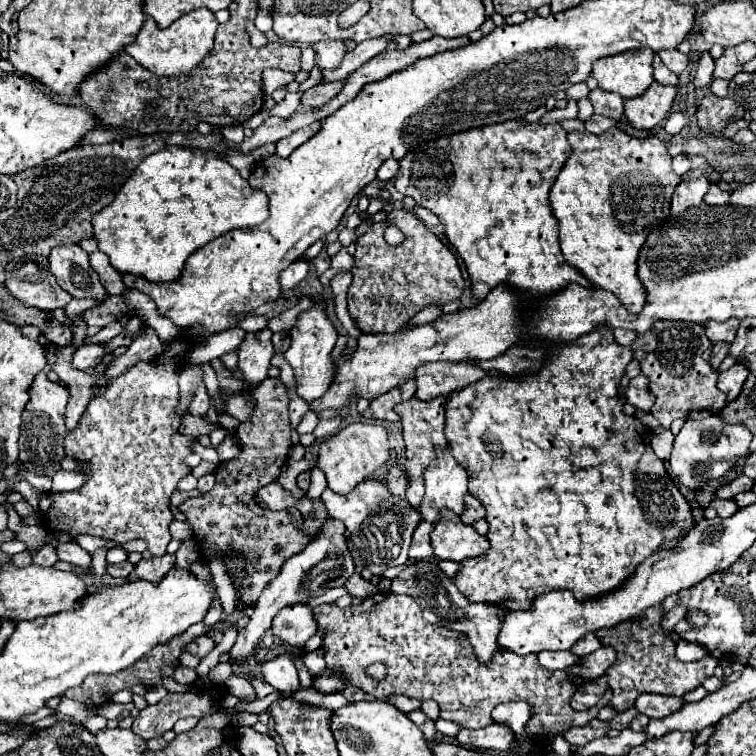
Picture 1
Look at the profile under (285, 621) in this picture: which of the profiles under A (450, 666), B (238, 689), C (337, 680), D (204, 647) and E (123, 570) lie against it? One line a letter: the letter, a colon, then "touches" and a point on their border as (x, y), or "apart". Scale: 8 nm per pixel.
A: touches (315, 618)
B: apart
C: apart
D: apart
E: apart

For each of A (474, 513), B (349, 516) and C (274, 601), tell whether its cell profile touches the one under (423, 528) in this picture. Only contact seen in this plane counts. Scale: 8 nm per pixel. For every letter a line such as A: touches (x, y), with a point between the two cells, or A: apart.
A: apart
B: touches (411, 537)
C: apart

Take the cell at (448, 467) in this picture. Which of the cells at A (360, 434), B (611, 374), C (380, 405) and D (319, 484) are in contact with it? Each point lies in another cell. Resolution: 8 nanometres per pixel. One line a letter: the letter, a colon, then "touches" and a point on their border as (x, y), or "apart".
A: apart
B: touches (461, 465)
C: apart
D: apart

